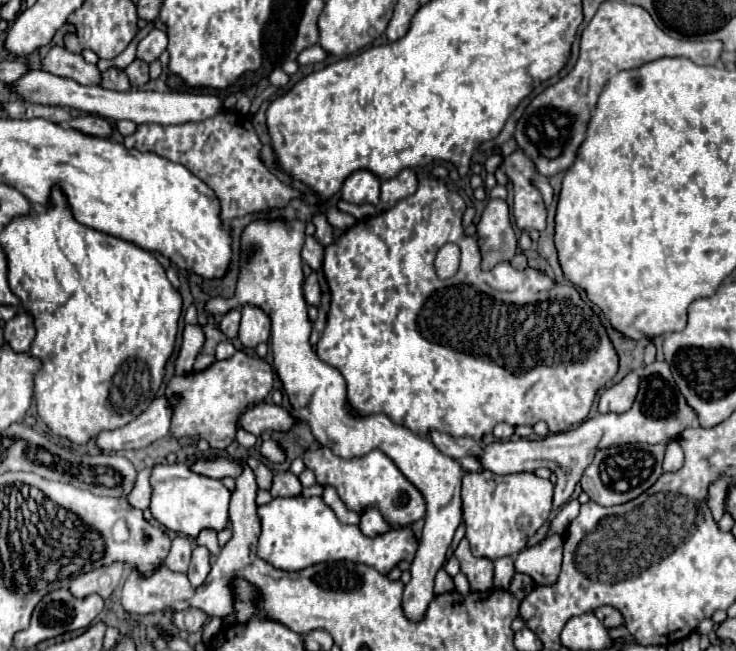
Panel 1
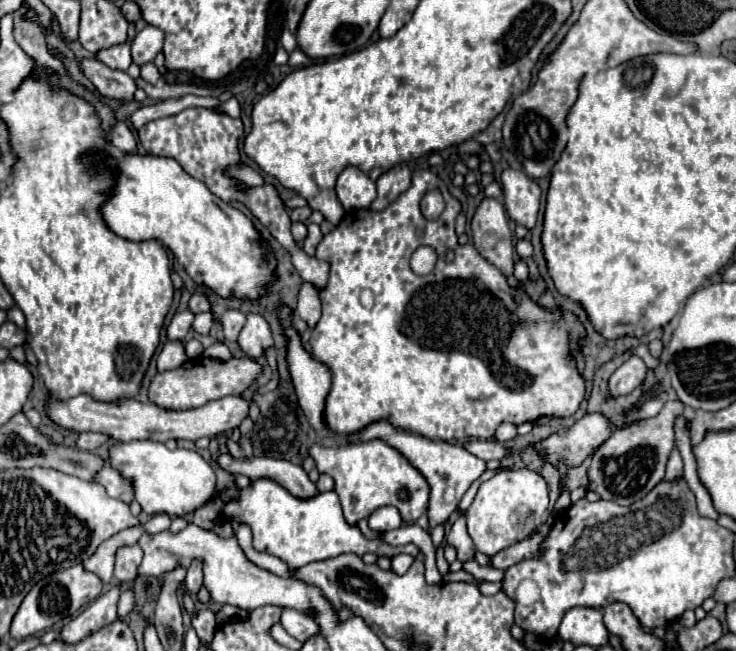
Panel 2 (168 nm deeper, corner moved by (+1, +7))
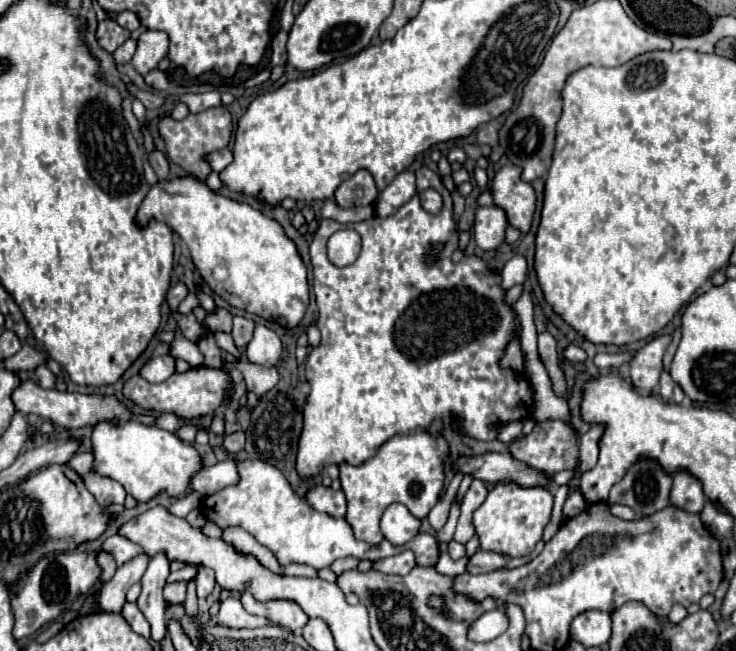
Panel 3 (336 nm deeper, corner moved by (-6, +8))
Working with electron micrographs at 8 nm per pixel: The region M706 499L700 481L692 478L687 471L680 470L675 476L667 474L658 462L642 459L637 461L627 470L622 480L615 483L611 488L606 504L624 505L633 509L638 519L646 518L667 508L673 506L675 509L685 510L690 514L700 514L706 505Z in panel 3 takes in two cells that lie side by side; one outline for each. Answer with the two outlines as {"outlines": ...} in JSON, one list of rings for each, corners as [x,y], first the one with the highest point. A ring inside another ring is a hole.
{"outlines":[[[[642,459],[611,488],[606,504],[629,506],[638,519],[646,518],[671,505],[672,484],[673,477],[658,462]]],[[[680,470],[673,477],[670,501],[675,509],[685,510],[690,514],[700,514],[706,505],[706,499],[700,481],[692,478],[687,471]]]]}

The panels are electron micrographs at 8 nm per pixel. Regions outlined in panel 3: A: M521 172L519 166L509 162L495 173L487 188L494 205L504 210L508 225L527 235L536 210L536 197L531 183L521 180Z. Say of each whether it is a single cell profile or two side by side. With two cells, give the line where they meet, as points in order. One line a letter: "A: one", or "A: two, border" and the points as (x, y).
A: one

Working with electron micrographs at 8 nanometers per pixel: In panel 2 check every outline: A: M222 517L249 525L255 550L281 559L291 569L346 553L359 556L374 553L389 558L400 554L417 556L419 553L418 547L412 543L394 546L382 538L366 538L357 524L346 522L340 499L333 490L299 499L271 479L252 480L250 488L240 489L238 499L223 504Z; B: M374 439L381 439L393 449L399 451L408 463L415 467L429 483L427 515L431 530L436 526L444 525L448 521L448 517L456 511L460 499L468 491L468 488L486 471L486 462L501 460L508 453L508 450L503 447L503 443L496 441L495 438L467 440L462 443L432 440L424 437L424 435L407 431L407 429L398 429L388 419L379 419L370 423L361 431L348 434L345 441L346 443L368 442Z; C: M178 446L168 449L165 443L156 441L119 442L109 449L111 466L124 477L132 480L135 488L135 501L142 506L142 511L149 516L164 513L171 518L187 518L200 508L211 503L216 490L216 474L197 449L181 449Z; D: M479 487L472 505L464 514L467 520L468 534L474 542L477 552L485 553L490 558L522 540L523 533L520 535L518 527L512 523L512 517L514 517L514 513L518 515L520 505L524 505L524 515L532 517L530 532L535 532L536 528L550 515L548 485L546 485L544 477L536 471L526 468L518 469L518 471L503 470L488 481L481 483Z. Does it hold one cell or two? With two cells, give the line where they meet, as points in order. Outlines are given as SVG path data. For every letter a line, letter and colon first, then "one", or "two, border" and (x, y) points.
A: one
B: two, border (462, 443), (465, 450), (486, 461)
C: one
D: one

